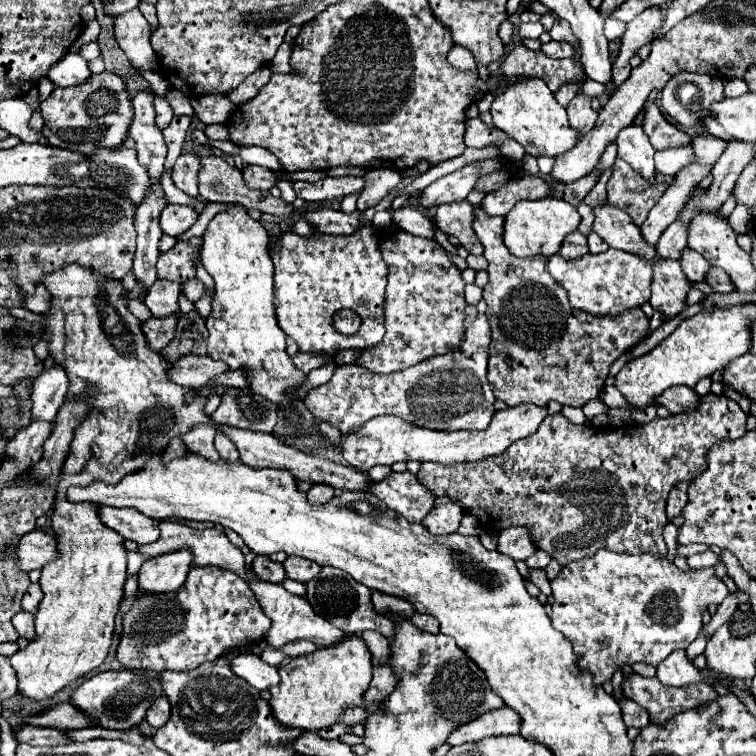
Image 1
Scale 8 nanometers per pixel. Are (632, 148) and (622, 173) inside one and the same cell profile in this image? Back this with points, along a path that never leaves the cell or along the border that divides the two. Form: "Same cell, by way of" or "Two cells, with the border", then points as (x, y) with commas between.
Two cells, with the border (617, 157), (620, 157), (622, 158), (622, 160), (625, 160), (630, 166), (632, 166), (633, 169), (636, 169), (647, 181), (653, 181), (655, 171)

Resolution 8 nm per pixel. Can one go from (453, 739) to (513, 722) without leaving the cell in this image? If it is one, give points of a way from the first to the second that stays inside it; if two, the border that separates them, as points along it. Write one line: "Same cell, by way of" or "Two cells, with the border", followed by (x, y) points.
Same cell, by way of (505, 722)

